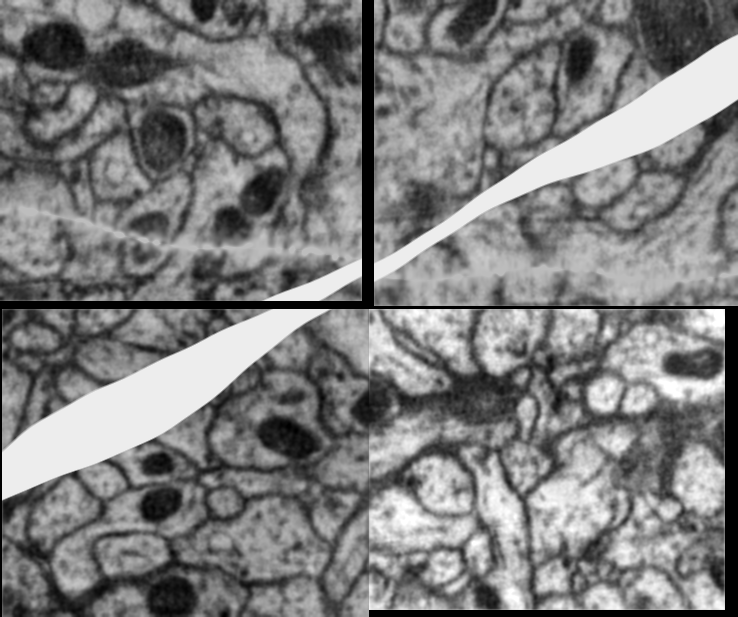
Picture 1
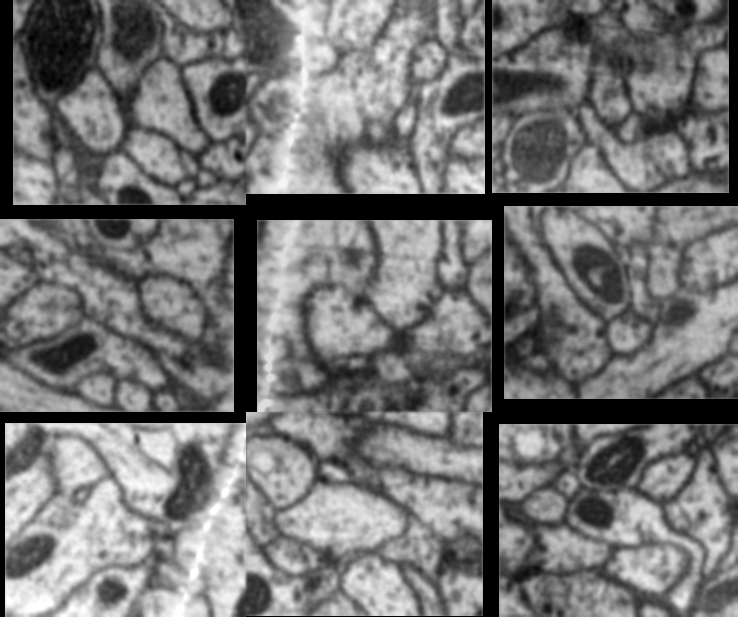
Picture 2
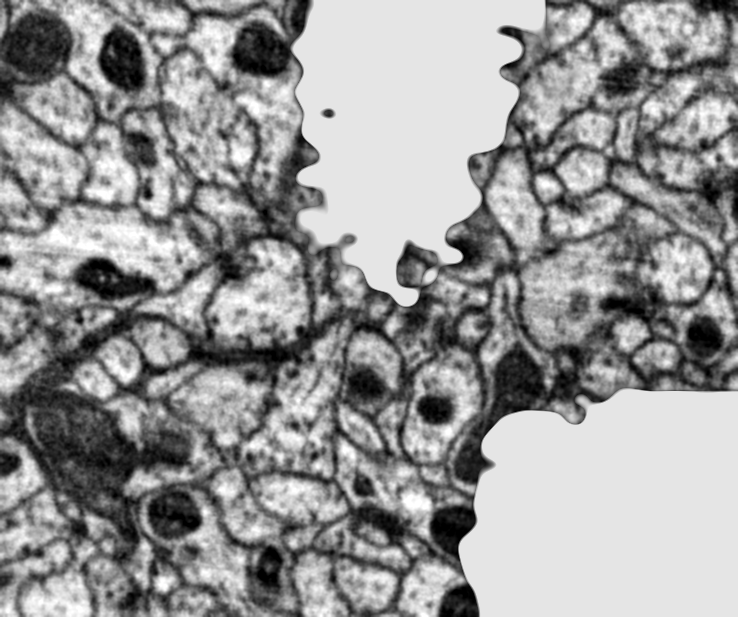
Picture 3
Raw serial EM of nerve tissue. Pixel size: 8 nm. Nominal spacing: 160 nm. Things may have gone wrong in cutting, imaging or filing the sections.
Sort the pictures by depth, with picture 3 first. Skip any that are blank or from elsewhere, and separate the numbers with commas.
3, 1, 2

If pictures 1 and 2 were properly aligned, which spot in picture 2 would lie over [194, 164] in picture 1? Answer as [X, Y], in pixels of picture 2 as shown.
[508, 182]

